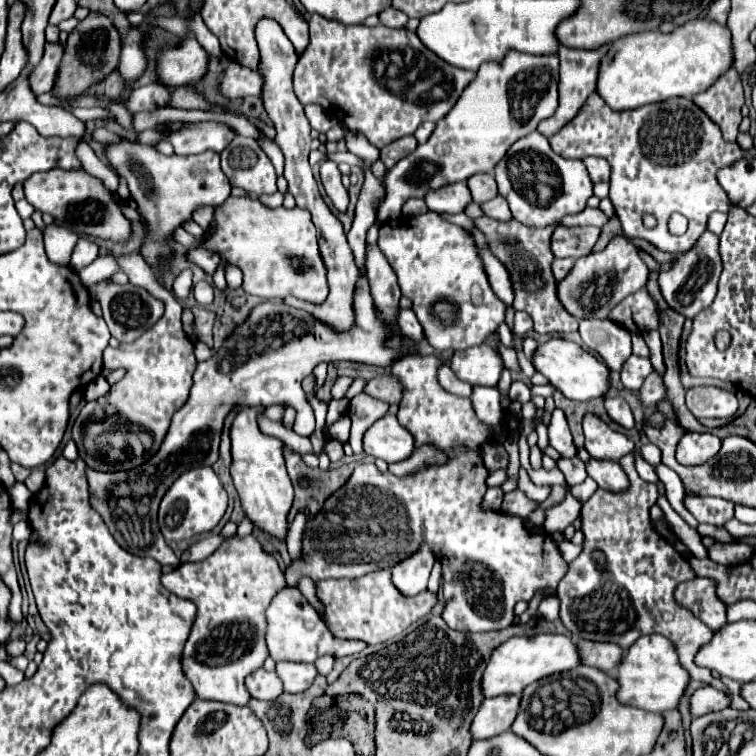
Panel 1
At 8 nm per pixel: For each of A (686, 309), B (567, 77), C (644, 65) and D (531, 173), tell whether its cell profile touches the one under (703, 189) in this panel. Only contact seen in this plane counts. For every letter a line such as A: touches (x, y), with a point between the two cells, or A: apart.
A: touches (693, 244)
B: touches (574, 117)
C: touches (637, 107)
D: touches (559, 153)

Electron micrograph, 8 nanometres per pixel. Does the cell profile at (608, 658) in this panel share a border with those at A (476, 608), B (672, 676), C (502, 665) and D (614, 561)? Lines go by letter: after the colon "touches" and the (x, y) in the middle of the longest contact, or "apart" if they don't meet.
A: apart
B: touches (618, 663)
C: touches (577, 652)
D: touches (601, 641)

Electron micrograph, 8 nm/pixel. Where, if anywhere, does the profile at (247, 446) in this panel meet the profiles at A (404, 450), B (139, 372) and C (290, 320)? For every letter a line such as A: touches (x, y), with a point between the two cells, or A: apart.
A: apart
B: apart
C: touches (252, 406)

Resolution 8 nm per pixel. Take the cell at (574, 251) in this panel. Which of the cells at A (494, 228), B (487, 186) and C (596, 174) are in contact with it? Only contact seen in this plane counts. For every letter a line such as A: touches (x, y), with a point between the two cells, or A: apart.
A: touches (550, 241)
B: apart
C: apart

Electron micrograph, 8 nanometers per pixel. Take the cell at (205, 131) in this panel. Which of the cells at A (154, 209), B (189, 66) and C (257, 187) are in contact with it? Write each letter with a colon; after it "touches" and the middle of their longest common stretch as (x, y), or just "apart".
A: touches (198, 153)
B: apart
C: touches (228, 143)

